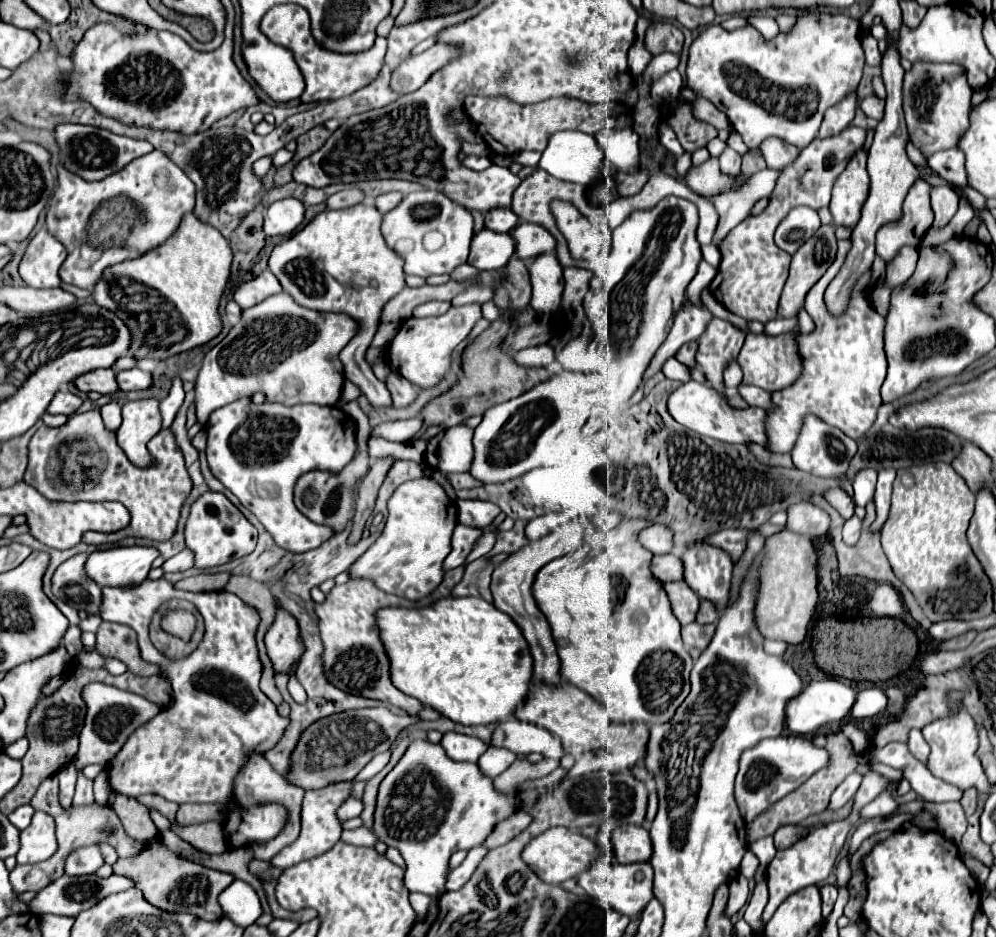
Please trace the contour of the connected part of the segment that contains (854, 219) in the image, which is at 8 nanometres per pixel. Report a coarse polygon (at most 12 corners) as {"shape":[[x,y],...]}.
{"shape":[[867,153],[851,157],[829,205],[835,225],[853,229],[867,201]]}

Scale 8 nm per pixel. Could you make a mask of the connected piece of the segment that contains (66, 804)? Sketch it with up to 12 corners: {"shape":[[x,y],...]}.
{"shape":[[73,763],[57,773],[59,803],[69,809],[77,779]]}

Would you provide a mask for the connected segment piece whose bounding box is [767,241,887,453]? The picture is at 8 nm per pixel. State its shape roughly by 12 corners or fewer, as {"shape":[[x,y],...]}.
{"shape":[[811,287],[803,377],[775,391],[769,451],[789,453],[807,415],[863,437],[887,375],[885,319],[855,287],[833,317]]}

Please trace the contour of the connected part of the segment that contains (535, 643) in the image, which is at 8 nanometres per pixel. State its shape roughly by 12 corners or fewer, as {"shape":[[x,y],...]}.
{"shape":[[589,519],[529,541],[493,569],[495,607],[521,627],[533,679],[561,687],[551,629],[531,597],[547,561],[579,549]]}

